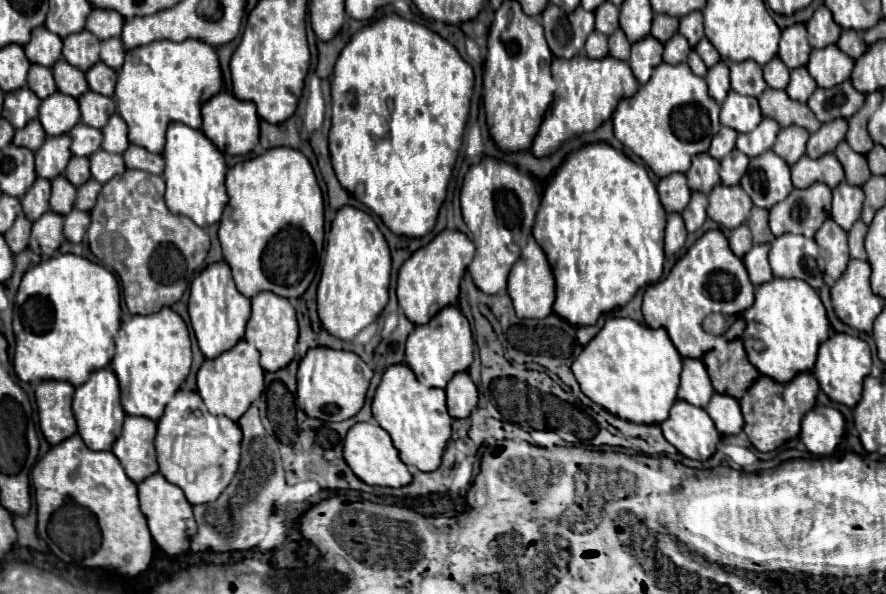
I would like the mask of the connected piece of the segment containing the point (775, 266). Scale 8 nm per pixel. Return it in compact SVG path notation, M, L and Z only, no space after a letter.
M786 233L770 243L770 267L774 277L798 277L814 289L822 287L824 267L818 265L820 247L804 235Z

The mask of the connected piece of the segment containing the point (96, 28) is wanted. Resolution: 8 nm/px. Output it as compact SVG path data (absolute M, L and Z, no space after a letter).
M92 9L86 29L94 33L98 39L110 39L110 37L120 37L124 25L124 17L112 9Z

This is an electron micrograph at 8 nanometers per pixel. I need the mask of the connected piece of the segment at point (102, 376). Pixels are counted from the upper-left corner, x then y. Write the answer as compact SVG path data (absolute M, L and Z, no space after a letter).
M110 367L96 369L90 373L88 381L76 387L74 403L72 403L74 417L78 421L78 433L84 439L84 443L94 451L106 451L112 447L116 437L120 435L122 421L124 421L124 409L120 405L120 389L118 379Z

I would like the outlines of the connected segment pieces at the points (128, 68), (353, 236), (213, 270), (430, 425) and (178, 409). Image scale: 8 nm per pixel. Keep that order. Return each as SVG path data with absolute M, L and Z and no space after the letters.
M162 39L126 51L124 65L118 71L114 101L120 117L128 125L130 143L144 147L150 153L162 153L168 123L178 121L200 129L200 107L216 95L220 87L222 73L216 49L212 45L200 39L186 39L180 43Z
M352 205L338 209L325 245L324 267L317 288L317 312L328 333L350 341L366 325L374 323L388 303L390 249L374 219Z
M218 261L200 271L200 275L190 283L188 311L204 357L214 359L244 337L244 327L250 319L250 299L236 289L230 275L230 265L226 261Z
M392 365L392 369L384 371L374 393L372 413L378 425L390 433L392 443L406 465L414 465L420 471L434 471L440 465L452 427L452 419L446 411L444 389L428 389L416 379L408 365Z
M176 391L158 419L156 453L160 473L180 487L192 505L210 503L228 487L240 465L242 433L236 421L224 415L210 415L196 391Z

